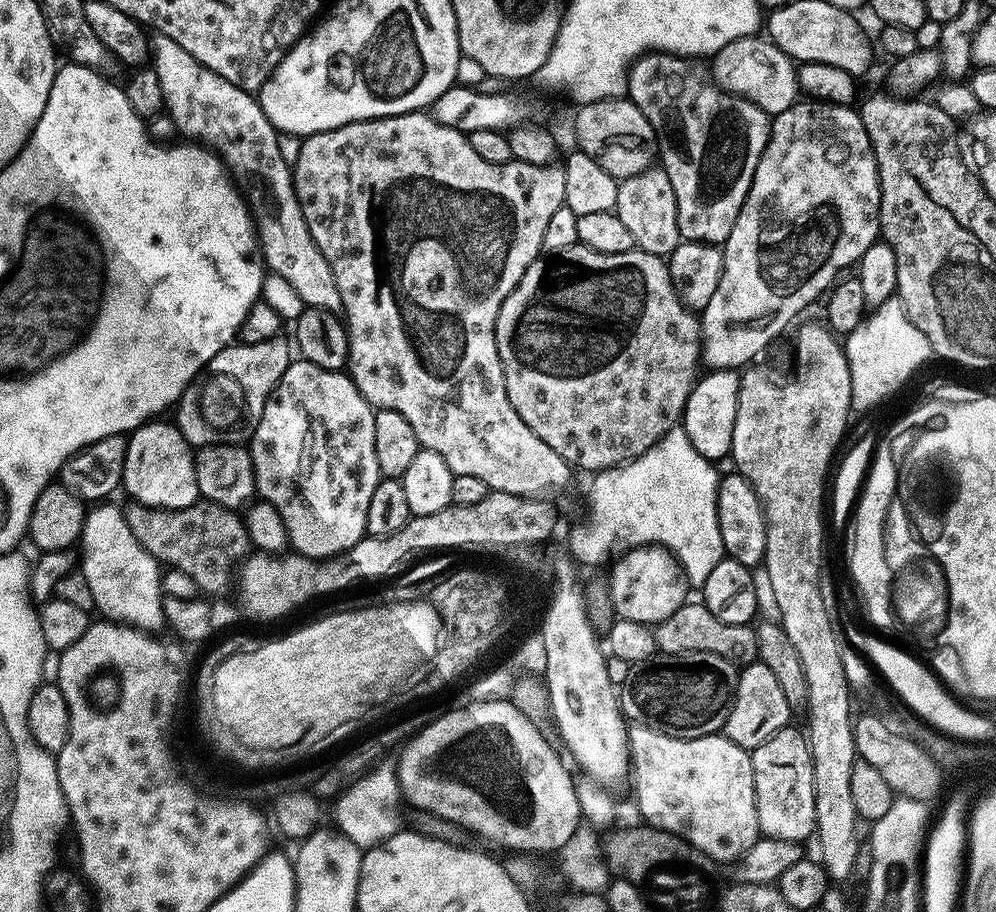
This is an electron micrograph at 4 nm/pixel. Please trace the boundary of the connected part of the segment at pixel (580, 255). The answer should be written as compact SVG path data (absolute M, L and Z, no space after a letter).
M577 242L574 246L566 246L566 250L537 258L526 274L522 274L518 286L510 290L506 302L502 302L498 310L496 345L510 406L514 406L522 422L526 422L526 426L530 426L530 430L534 430L534 434L538 434L538 438L542 438L542 442L546 442L546 446L550 446L550 450L554 450L554 454L558 454L573 469L585 468L588 474L595 474L605 468L619 468L629 460L636 460L646 450L653 448L671 428L681 423L684 407L698 379L696 367L702 364L702 324L697 313L674 290L665 257L639 250L602 254Z

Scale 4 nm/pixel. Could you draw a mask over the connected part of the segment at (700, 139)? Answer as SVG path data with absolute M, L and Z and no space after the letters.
M649 51L646 58L632 61L628 69L627 95L632 98L646 95L648 84L668 83L676 87L676 97L673 98L672 104L662 105L660 112L649 111L648 121L658 133L658 148L662 153L662 160L664 156L662 167L670 178L670 186L674 186L674 198L678 206L678 230L684 240L699 240L701 244L720 246L728 239L738 218L752 185L754 170L768 145L770 116L746 97L724 91L710 78L707 71L695 72L692 68L684 68L684 64L683 59L674 59L671 52Z

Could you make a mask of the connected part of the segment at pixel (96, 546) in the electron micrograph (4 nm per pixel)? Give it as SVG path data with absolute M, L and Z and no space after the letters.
M104 502L87 513L84 518L84 529L80 531L78 541L82 559L79 561L79 571L83 572L86 582L90 582L90 590L94 593L95 611L101 612L103 619L117 624L127 624L131 627L155 631L154 628L164 628L164 596L160 586L162 575L161 565L140 545L138 538L130 534L130 526L124 520L123 511L114 505Z

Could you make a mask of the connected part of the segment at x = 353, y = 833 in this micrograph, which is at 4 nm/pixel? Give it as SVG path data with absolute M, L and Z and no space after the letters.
M378 764L353 780L335 801L335 804L337 803L335 827L364 850L381 844L383 840L389 840L402 828L400 824L402 793L397 769L393 765L391 768L388 764Z

